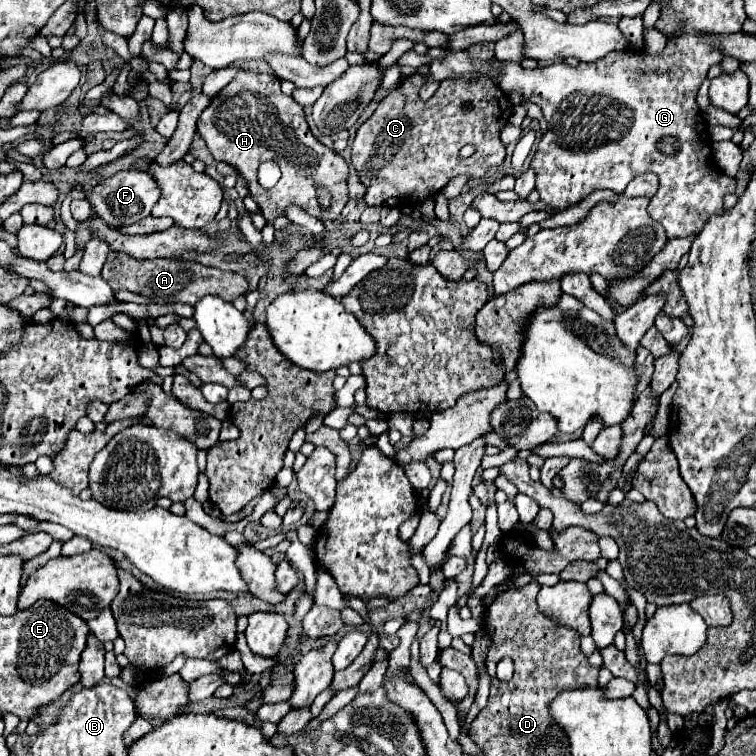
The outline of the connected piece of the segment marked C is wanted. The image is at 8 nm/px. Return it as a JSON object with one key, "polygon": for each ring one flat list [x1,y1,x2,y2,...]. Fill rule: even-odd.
{"polygon":[[414,73,392,89,356,133,352,163,366,185,368,205,398,209,418,205,458,175,480,179,504,163,506,147,500,141,500,131,512,117,512,101,496,85,460,85,460,81,440,81,438,91,428,101,422,101,420,89,426,79,426,75],[466,101,472,105,468,113,462,111],[464,145,476,147,468,159,460,159]]}

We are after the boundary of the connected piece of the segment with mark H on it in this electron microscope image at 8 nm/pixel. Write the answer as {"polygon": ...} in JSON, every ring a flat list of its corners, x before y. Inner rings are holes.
{"polygon":[[242,71,238,73,204,109,198,121,198,131,206,141,216,161,228,161,240,169,250,185,250,195,258,203,264,219,274,223,276,217,286,215,288,205,298,205,308,215,318,219,338,219,348,203,348,163,332,149,324,147,310,133,302,107,280,91,280,79,268,73],[256,83,264,83,260,91,260,103,256,111],[264,161,276,161,282,169,282,177,276,187,264,189,258,183,258,167],[318,189,330,193,330,207,322,209,318,201]]}

